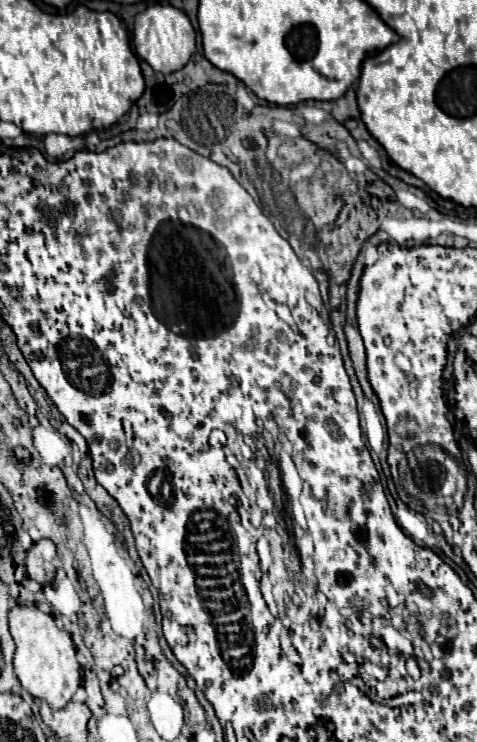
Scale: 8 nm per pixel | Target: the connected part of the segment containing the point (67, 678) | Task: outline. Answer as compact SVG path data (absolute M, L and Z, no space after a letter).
M17 604L9 610L9 630L15 640L15 674L21 686L35 698L45 700L53 710L63 708L81 684L81 666L75 658L71 634L57 628L51 614L41 612L37 606Z

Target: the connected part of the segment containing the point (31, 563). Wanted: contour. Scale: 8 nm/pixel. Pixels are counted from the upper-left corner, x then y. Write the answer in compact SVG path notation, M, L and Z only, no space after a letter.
M47 538L35 542L29 550L27 550L27 558L25 558L25 566L27 566L27 574L29 578L33 578L39 584L49 584L55 578L55 544Z

